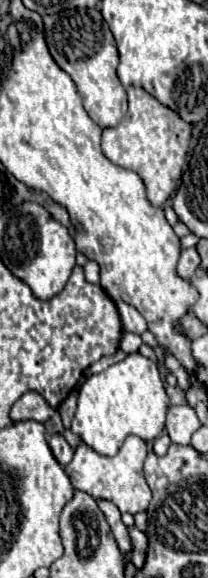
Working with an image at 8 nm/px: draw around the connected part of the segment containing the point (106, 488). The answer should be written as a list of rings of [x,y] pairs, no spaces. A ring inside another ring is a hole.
[[[128,436],[122,444],[120,452],[114,458],[102,456],[82,442],[74,452],[72,462],[64,470],[66,470],[70,482],[76,490],[82,490],[82,492],[90,494],[92,498],[110,500],[118,506],[120,512],[138,514],[138,512],[146,512],[146,508],[152,500],[150,488],[148,488],[144,472],[142,472],[144,458],[146,458],[146,442],[138,436]]]

